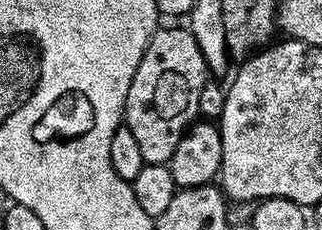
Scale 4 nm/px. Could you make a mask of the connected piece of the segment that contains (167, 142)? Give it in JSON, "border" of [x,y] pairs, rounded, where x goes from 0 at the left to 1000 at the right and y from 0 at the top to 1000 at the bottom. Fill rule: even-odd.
{"border":[[[571,113],[509,117],[463,165],[444,265],[419,300],[407,387],[394,387],[382,504],[385,548],[407,561],[453,713],[522,713],[543,630],[556,630],[575,565],[615,513],[618,404],[643,357],[630,239],[596,143]]]}

